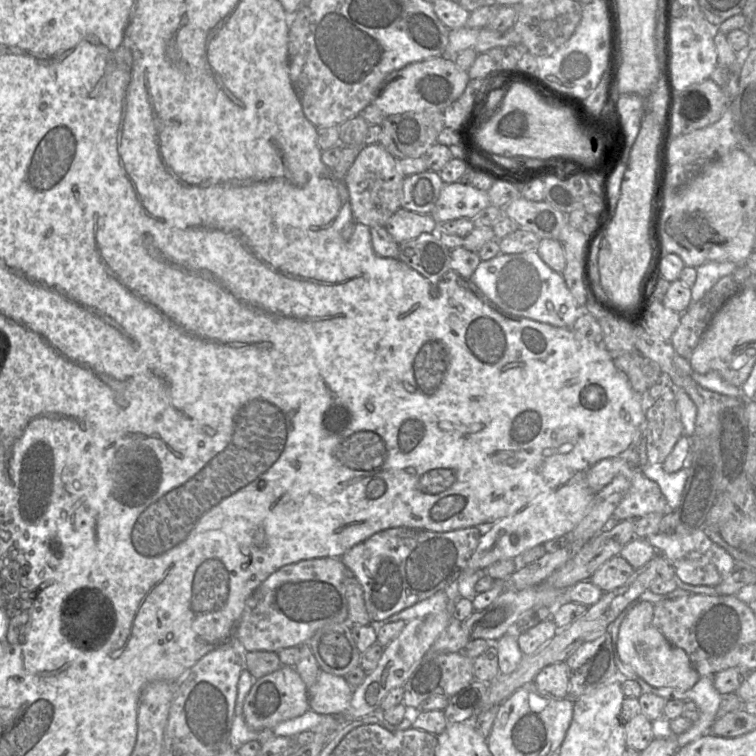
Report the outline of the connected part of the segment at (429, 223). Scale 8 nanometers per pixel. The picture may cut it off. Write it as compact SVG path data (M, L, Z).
M400 207L387 221L388 233L399 244L417 238L422 233L431 233L436 221L430 214L420 214Z

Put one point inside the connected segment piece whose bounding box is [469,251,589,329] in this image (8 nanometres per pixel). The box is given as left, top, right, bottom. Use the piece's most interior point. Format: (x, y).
(523, 285)

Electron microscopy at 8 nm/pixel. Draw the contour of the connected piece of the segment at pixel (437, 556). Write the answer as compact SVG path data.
M477 526L448 532L389 528L357 543L341 557L363 591L371 624L383 625L385 619L444 589L466 569L475 551L481 533Z

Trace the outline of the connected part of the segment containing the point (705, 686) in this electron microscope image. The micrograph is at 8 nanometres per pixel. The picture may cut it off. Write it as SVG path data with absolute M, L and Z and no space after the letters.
M640 676L637 682L644 694L652 693L663 697L665 700L682 700L694 702L699 710L698 720L685 732L677 735L679 748L711 733L711 726L717 718L717 712L722 700L722 695L716 690L712 676L700 677L698 682L688 690L679 690L671 687L654 687Z

